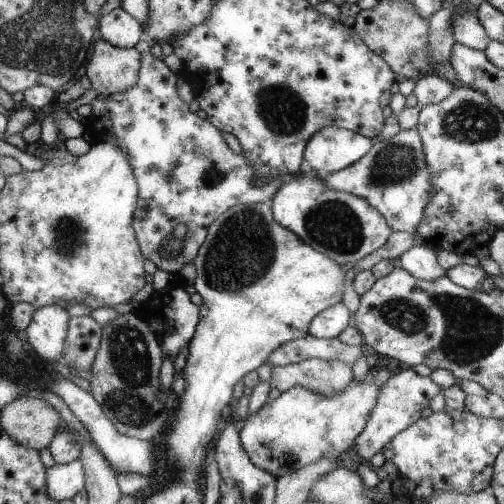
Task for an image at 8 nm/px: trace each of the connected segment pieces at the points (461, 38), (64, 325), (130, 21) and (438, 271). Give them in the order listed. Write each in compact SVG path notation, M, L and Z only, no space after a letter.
M462 11L452 19L454 38L464 46L485 50L491 41L476 12Z
M48 305L37 310L27 332L29 342L46 361L53 363L65 360L71 318L68 309L60 305Z
M123 6L101 16L100 36L119 47L134 50L138 41L145 38L142 24Z
M428 242L406 250L397 258L397 265L423 281L433 281L446 275L438 263L437 248Z

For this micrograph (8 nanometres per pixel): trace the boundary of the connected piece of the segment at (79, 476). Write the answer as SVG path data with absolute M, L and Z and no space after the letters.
M82 459L65 465L54 465L48 469L48 488L54 499L74 499L87 488L86 467Z

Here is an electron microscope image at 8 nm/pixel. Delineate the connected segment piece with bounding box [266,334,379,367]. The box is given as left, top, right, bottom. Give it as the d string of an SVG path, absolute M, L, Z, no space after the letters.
M308 334L304 338L294 339L272 351L267 364L271 367L299 363L306 359L338 359L348 364L354 364L358 358L368 356L370 361L379 357L365 346L347 345L338 337L331 339L318 338Z

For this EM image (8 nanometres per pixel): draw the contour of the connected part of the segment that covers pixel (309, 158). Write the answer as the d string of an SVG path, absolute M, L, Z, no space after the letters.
M337 126L322 127L309 140L303 152L303 160L305 167L314 169L322 176L329 175L360 160L372 148L372 145L372 139L351 130L338 128Z

